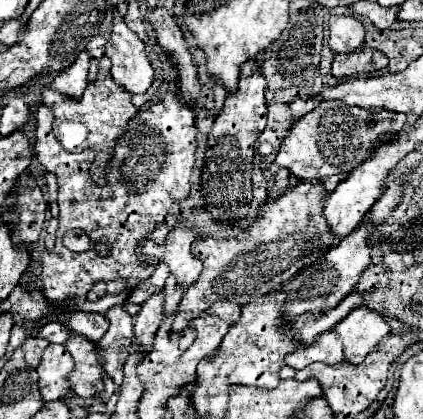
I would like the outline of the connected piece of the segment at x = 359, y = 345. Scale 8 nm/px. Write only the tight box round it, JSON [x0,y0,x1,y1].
[333,308,391,364]

